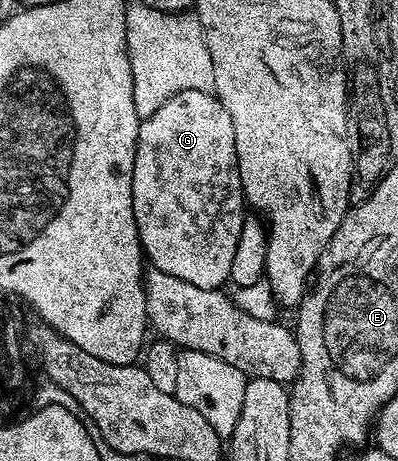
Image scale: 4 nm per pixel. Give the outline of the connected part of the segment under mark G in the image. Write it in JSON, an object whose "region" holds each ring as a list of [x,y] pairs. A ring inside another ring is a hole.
{"region":[[[184,91],[171,97],[171,101],[167,101],[167,105],[157,109],[151,117],[140,120],[137,128],[137,148],[135,149],[135,169],[131,181],[131,197],[133,198],[137,236],[141,242],[144,258],[152,270],[162,271],[179,281],[185,281],[187,285],[193,285],[204,291],[216,291],[224,288],[226,286],[224,283],[230,282],[231,261],[235,257],[235,245],[239,245],[239,233],[247,218],[247,204],[241,188],[239,165],[235,157],[235,129],[231,129],[231,117],[227,117],[227,109],[223,109],[223,105],[217,100],[216,95],[207,91]]]}

